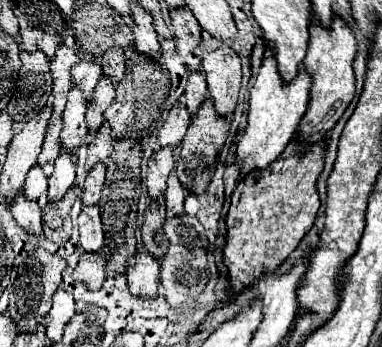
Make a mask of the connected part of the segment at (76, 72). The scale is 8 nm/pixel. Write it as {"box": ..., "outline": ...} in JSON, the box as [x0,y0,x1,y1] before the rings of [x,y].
{"box":[72,61,102,97],"outline":[[[78,61],[74,67],[72,67],[72,79],[74,83],[84,91],[86,97],[92,95],[98,79],[102,77],[102,69],[100,65],[88,65],[92,61]]]}

